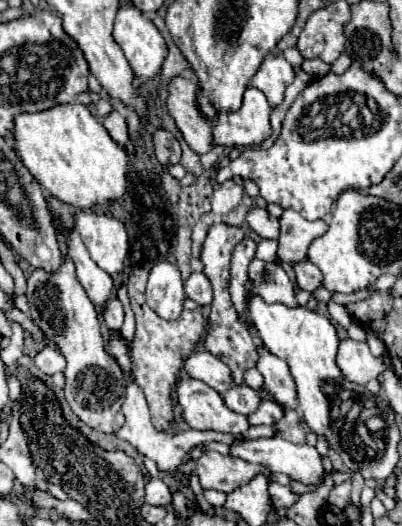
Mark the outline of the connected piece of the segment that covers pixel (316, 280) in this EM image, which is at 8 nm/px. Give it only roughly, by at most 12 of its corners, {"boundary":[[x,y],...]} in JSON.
{"boundary":[[310,261],[294,265],[300,289],[324,287],[320,269]]}

